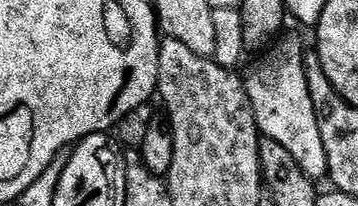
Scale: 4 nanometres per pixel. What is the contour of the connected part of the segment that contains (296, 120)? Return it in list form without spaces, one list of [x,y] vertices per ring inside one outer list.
[[[290,32],[284,33],[245,74],[245,85],[260,135],[277,140],[281,148],[289,148],[309,177],[322,180],[328,177],[327,157],[325,144],[321,144],[321,128],[317,128],[317,116],[313,112],[313,96],[309,96],[309,84],[305,80],[304,53],[302,40]]]

